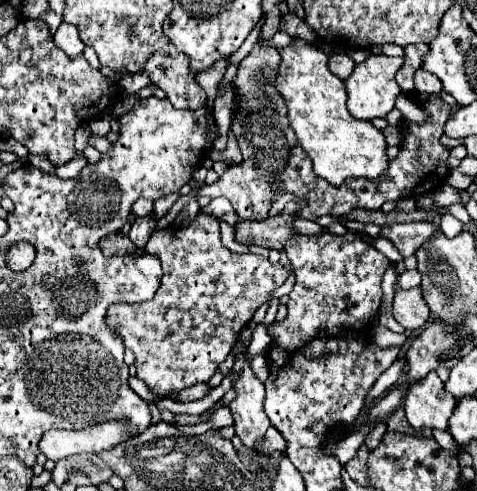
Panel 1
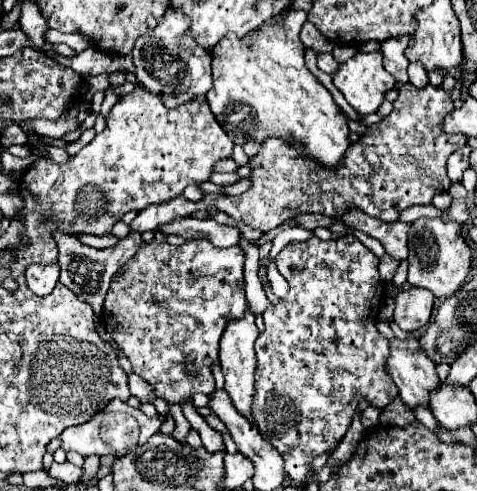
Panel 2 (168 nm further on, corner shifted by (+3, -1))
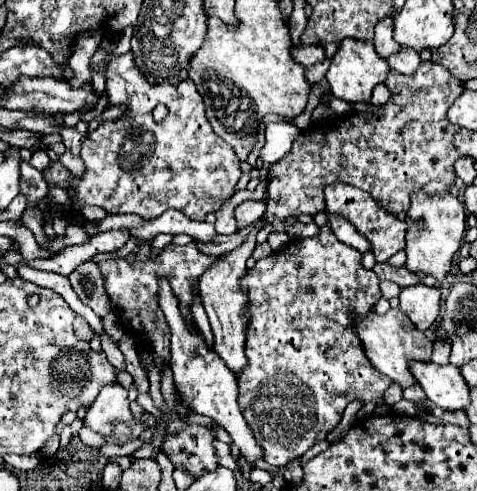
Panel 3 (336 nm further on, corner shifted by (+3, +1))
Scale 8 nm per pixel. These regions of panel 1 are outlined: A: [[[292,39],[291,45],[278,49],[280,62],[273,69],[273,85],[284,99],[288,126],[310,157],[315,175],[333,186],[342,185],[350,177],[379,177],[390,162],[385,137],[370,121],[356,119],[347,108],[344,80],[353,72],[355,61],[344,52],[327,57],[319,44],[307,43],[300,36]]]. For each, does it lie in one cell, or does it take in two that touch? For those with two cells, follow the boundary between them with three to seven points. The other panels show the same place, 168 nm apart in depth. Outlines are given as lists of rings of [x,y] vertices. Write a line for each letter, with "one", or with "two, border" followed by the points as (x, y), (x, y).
A: two, border (328, 57), (327, 67), (343, 80)

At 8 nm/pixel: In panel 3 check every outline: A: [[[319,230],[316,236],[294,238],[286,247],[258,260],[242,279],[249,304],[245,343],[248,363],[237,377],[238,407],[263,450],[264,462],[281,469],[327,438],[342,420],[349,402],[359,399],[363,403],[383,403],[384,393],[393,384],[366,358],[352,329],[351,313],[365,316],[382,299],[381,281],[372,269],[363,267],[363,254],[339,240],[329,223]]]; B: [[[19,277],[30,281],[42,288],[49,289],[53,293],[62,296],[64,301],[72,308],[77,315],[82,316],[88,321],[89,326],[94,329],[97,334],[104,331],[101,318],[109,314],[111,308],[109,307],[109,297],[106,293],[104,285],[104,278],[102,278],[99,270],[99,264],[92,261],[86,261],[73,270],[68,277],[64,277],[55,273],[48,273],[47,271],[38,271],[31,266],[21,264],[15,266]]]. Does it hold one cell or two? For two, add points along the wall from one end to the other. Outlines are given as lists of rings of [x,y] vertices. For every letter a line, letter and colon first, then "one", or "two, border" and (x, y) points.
A: one
B: two, border (67, 277), (77, 297), (100, 319)

